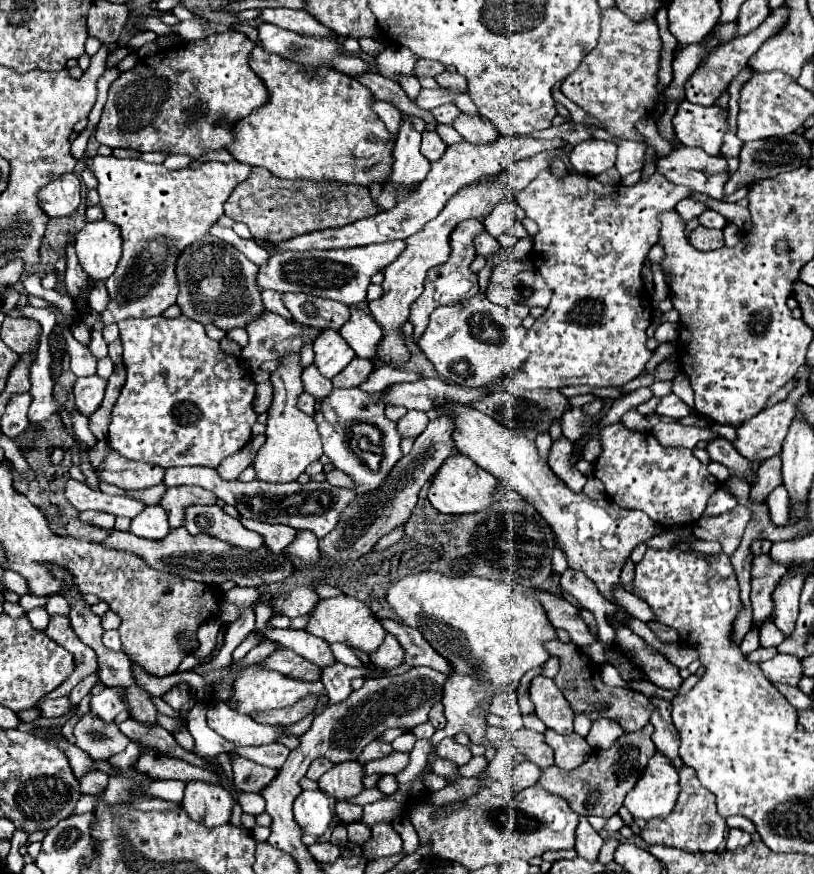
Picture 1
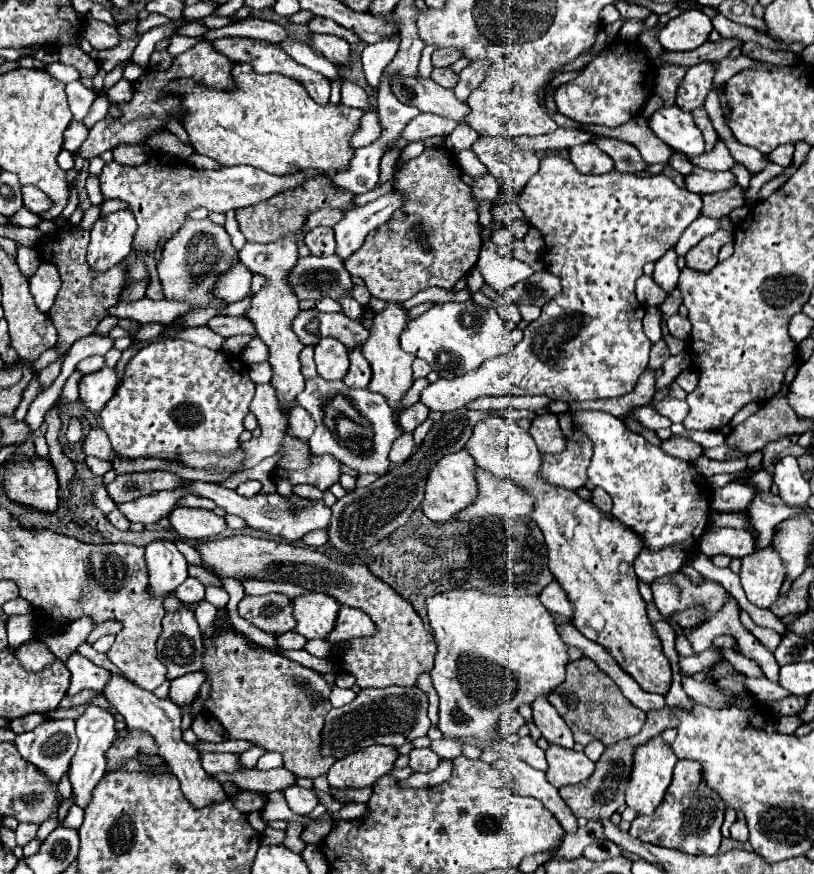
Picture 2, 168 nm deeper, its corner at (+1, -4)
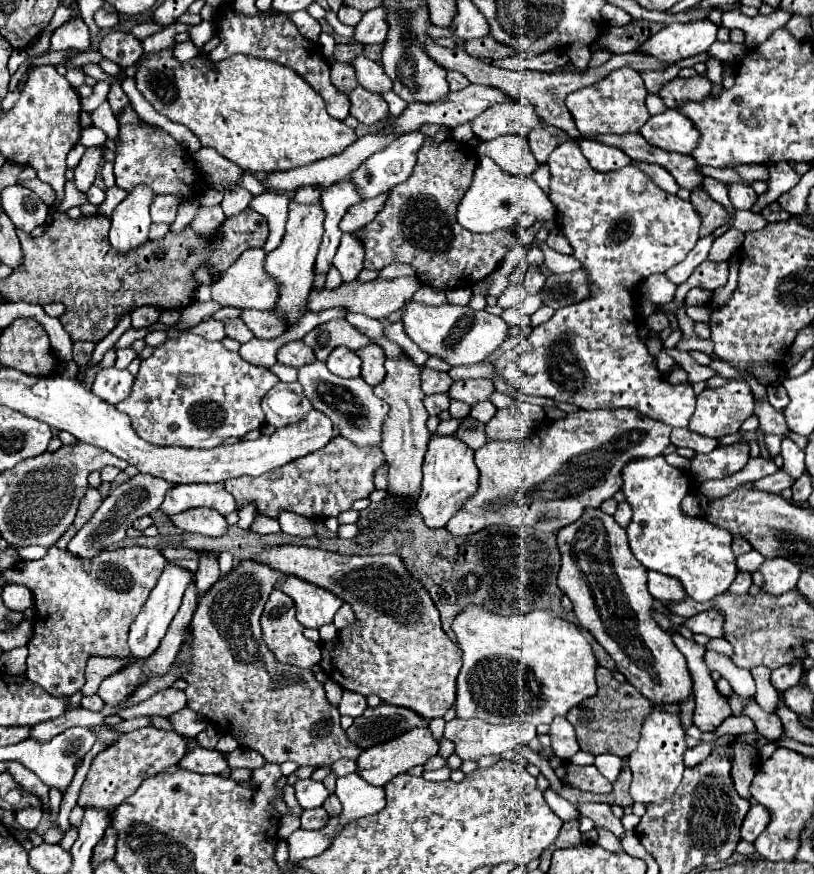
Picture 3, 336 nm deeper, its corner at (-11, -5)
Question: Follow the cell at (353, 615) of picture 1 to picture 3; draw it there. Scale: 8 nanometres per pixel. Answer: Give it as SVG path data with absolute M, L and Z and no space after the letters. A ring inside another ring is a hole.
M296 576L284 578L280 590L292 596L292 600L296 602L296 610L298 610L296 618L304 628L318 630L324 624L332 624L336 610L344 604L340 598L326 592L324 588L312 586Z

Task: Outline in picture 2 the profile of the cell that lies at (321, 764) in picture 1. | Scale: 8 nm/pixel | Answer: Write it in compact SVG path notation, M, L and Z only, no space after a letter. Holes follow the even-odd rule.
M226 607L218 609L212 629L212 637L202 641L204 653L200 671L206 673L206 681L210 683L202 711L218 719L232 741L242 739L266 751L280 753L284 767L298 777L316 779L328 773L336 759L320 755L320 733L332 709L332 689L322 675L292 659L252 647L248 637L234 629Z

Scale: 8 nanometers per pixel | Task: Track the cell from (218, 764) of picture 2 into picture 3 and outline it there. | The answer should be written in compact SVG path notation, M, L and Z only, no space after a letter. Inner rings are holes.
M198 746L180 760L180 768L200 774L224 774L228 770L228 760L218 750L208 750Z

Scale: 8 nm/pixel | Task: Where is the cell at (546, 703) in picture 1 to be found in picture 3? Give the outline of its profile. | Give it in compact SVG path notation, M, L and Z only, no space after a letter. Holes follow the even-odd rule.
M554 718L554 722L550 724L550 738L554 754L564 762L580 750L580 744L576 742L576 732L566 718Z

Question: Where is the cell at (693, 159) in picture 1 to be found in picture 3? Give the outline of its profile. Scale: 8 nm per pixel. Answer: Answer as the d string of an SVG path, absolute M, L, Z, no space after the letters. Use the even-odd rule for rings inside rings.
M732 182L732 184L726 184L728 186L728 198L730 202L738 208L738 210L750 210L756 202L756 192L746 186L746 184L738 184L738 182Z

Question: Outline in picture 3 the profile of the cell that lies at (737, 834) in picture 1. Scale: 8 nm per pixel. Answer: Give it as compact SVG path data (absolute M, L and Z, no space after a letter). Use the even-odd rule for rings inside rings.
M754 804L748 810L748 814L746 814L744 822L742 822L742 828L740 828L742 840L754 842L760 836L760 832L768 826L768 820L770 820L768 810L764 810L764 806L760 806L760 804Z

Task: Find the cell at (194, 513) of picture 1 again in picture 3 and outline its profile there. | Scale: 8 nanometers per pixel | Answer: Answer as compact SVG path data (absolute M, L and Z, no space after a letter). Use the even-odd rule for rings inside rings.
M192 508L182 514L172 516L172 522L192 534L204 534L204 536L222 536L228 530L228 522L224 516L220 516L216 510L210 508Z

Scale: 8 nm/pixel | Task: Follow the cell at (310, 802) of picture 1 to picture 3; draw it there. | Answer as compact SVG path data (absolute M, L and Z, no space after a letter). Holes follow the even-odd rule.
M310 778L308 780L298 780L294 784L294 790L296 790L296 798L298 798L302 808L318 808L328 798L328 790L324 788L324 784L314 782Z

